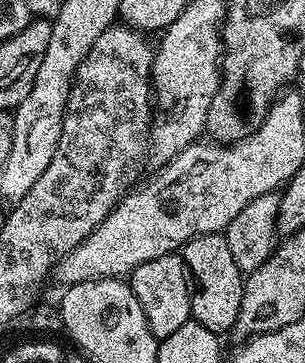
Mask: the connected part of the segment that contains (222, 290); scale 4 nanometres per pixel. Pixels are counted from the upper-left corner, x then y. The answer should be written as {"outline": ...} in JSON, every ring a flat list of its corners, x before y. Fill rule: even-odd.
{"outline":[[220,232,196,236,194,240,186,242,183,259,191,277,192,319,198,320,212,332,232,333,239,318,239,302,243,302,245,276,239,270,239,266,235,266,235,258,231,255,231,246,227,246,227,238]]}

